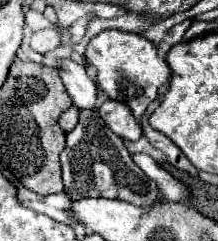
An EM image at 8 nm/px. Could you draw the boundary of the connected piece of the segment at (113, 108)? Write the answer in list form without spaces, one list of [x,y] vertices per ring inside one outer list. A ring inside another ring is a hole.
[[[107,99],[101,107],[99,107],[99,115],[101,119],[107,123],[107,127],[111,131],[115,131],[119,137],[123,139],[129,139],[129,141],[137,141],[143,131],[141,131],[141,125],[139,121],[135,121],[131,109],[119,101],[113,101],[113,99]]]

